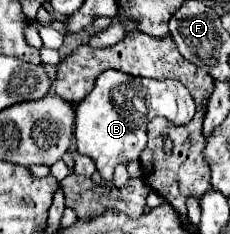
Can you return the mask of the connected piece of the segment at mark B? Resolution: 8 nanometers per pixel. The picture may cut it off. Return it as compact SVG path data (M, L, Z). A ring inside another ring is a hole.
M106 69L98 75L94 89L76 107L76 149L92 157L98 173L110 181L118 163L138 159L146 147L146 125L154 117L168 117L174 125L186 125L194 117L194 111L194 101L180 81L156 81Z

